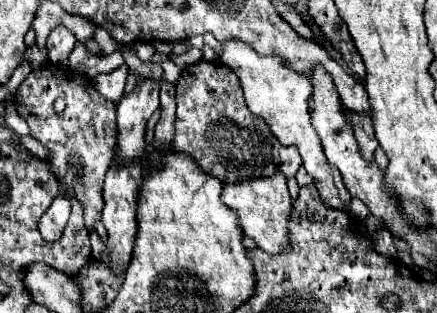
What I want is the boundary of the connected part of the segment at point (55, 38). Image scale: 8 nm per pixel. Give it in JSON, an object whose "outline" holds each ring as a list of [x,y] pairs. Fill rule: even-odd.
{"outline":[[[56,26],[50,32],[48,42],[46,42],[50,62],[58,64],[58,66],[66,66],[68,64],[68,56],[74,50],[74,44],[76,44],[74,34],[66,26]]]}

